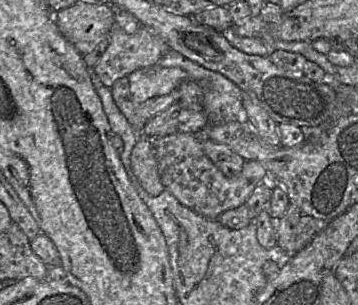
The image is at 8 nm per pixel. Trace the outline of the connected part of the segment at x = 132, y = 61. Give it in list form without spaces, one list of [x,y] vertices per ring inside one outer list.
[[[115,20],[113,27],[105,37],[94,47],[93,50],[83,54],[83,59],[102,84],[111,87],[115,81],[127,77],[130,73],[154,66],[159,59],[167,52],[167,45],[164,40],[149,28],[138,23],[137,29],[128,33],[116,27]]]

